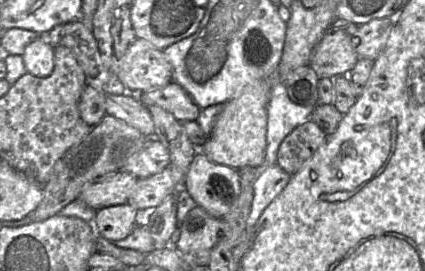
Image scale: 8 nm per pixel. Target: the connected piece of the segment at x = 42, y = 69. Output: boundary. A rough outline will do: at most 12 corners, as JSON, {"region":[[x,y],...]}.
{"region":[[46,36],[28,44],[22,56],[27,72],[47,77],[54,47]]}

